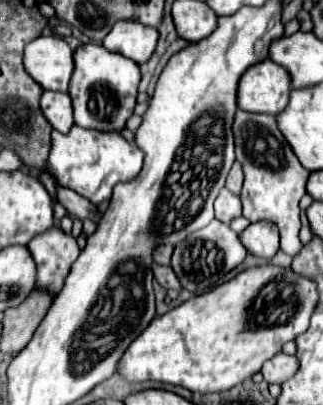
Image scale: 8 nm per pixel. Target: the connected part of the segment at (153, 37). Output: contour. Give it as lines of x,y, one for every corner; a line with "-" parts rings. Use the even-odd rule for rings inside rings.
119,21
103,39
103,47
133,59
135,63
145,63
153,55
157,39
159,33
153,27
135,21

